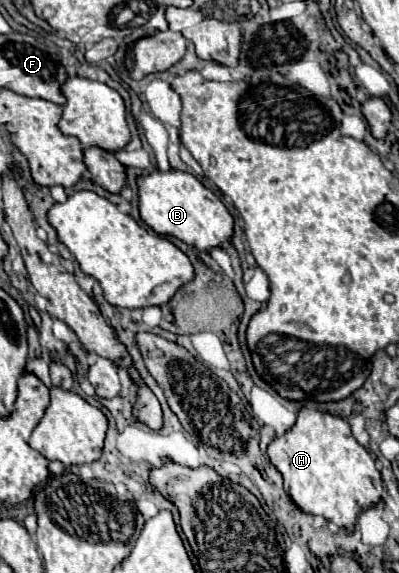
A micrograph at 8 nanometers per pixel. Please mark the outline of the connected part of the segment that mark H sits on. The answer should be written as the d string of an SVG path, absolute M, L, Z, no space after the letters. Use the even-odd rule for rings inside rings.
M303 408L295 426L275 438L267 454L271 464L281 472L285 492L307 514L323 516L345 532L355 530L359 514L373 508L383 498L383 480L375 468L373 456L361 446L349 428L349 422L313 408Z

